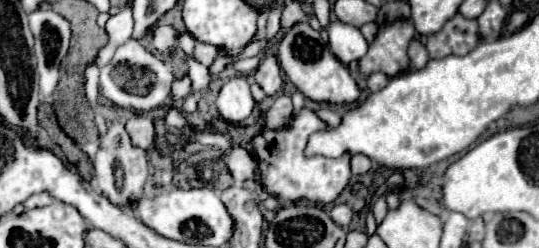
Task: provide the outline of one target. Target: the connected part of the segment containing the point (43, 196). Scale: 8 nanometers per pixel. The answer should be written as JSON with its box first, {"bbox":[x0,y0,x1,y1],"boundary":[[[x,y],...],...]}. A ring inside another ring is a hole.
{"bbox":[23,193,53,209],"boundary":[[[39,193],[39,195],[29,197],[23,205],[25,205],[27,209],[33,209],[33,207],[43,207],[43,205],[49,205],[51,201],[53,201],[53,197],[51,197],[51,195],[47,195],[47,193]]]}

